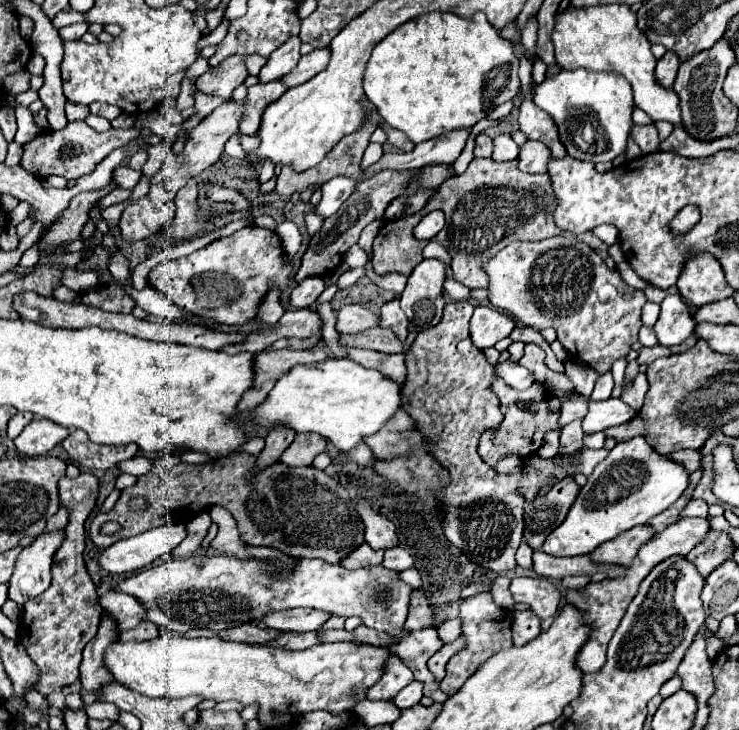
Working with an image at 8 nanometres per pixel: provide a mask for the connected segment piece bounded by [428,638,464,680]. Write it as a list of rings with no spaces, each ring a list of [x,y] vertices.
[[[458,638],[458,640],[454,640],[454,642],[450,642],[450,644],[444,644],[434,656],[430,656],[430,660],[428,660],[428,670],[434,672],[438,680],[444,678],[444,666],[446,666],[448,658],[450,658],[452,654],[456,654],[458,650],[462,650],[462,644],[464,644],[462,638]]]

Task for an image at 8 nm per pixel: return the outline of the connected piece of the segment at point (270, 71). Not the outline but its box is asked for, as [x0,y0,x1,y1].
[258,36,302,82]

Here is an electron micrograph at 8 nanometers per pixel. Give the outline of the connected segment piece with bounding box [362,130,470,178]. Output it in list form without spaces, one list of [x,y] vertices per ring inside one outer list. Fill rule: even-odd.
[[[452,130],[450,134],[442,134],[442,138],[434,138],[430,142],[418,144],[412,152],[404,154],[384,154],[376,164],[362,170],[362,178],[370,178],[382,170],[414,170],[422,168],[430,162],[454,162],[464,150],[462,138],[468,140],[470,130]]]

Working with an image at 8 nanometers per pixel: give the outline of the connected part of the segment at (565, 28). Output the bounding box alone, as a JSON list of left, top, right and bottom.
[550,4,680,124]

